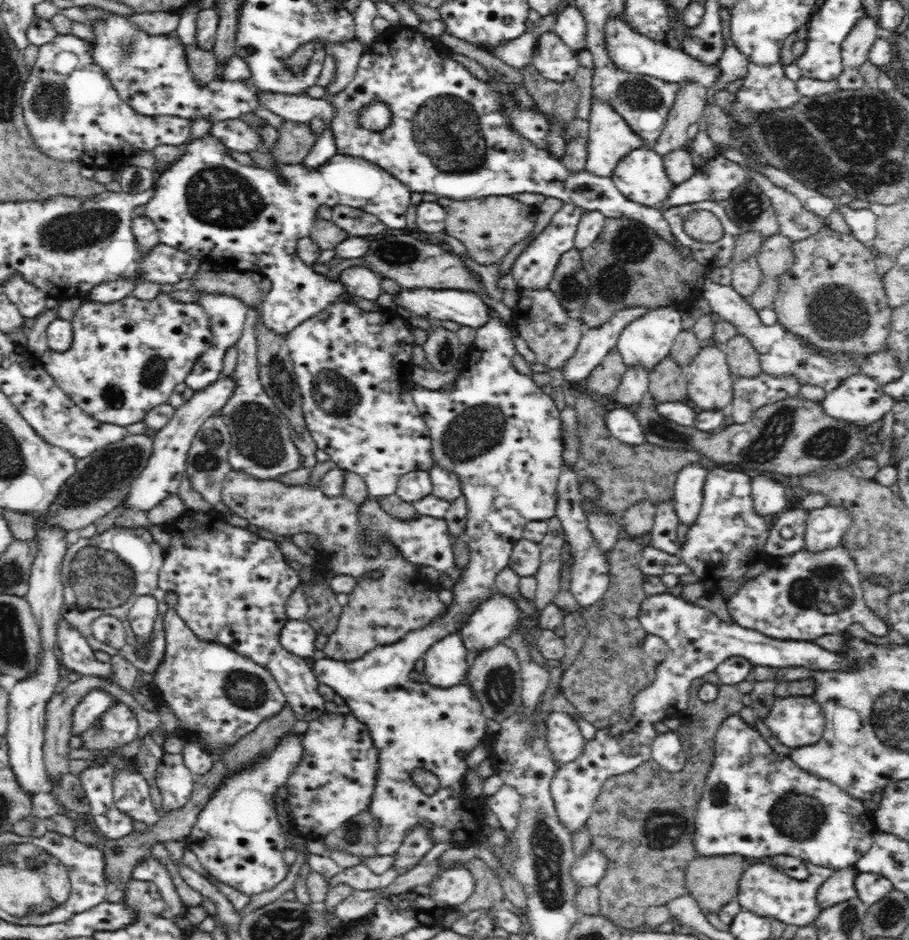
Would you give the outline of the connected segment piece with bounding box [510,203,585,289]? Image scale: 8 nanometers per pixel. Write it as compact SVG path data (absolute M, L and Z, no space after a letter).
M564 203L562 208L552 216L549 226L516 258L510 273L517 284L517 288L545 289L552 280L560 256L568 250L574 250L575 235L578 223L585 209L574 204Z

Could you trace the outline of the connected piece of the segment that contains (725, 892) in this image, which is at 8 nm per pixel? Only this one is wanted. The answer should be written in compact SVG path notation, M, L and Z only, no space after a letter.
M697 856L685 869L685 886L688 893L698 901L704 914L717 912L730 901L736 899L739 891L740 878L746 869L746 862L742 856Z

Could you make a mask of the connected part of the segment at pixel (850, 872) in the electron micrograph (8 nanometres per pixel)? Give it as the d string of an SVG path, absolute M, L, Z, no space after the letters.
M854 867L835 869L830 878L820 887L818 899L822 907L828 908L857 897L855 880L859 871Z

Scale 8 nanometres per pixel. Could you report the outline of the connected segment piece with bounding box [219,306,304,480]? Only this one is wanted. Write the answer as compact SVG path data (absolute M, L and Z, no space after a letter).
M252 306L247 307L247 324L239 342L235 344L238 357L233 374L233 393L219 412L231 436L227 459L233 470L245 472L253 479L276 480L278 476L302 467L304 458L291 436L290 425L284 422L282 410L268 396L259 378L257 338L254 330L259 312L260 310Z

